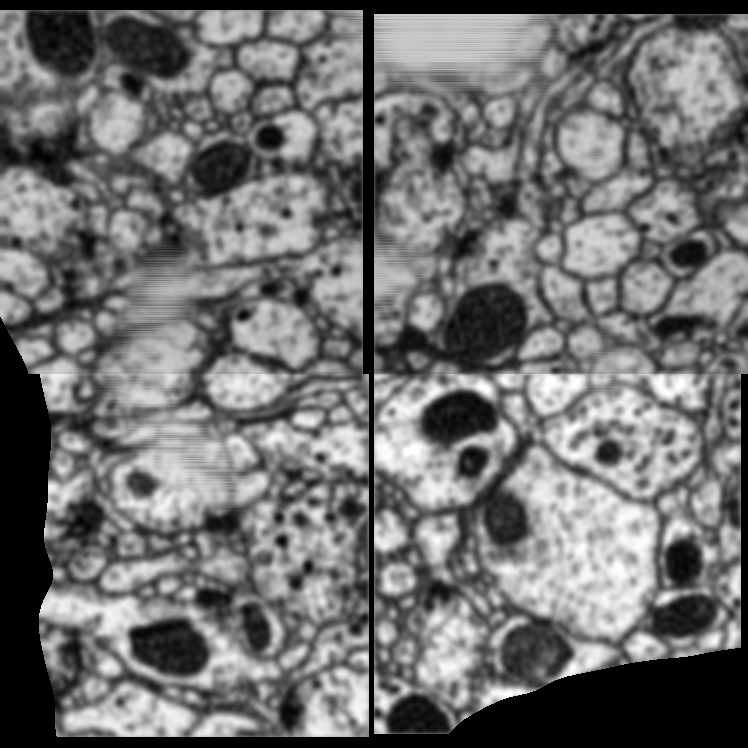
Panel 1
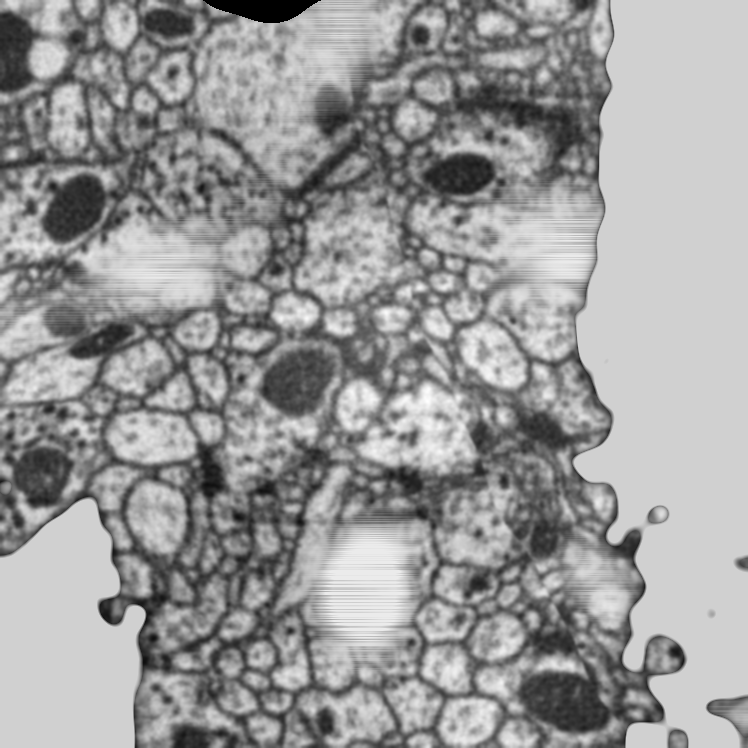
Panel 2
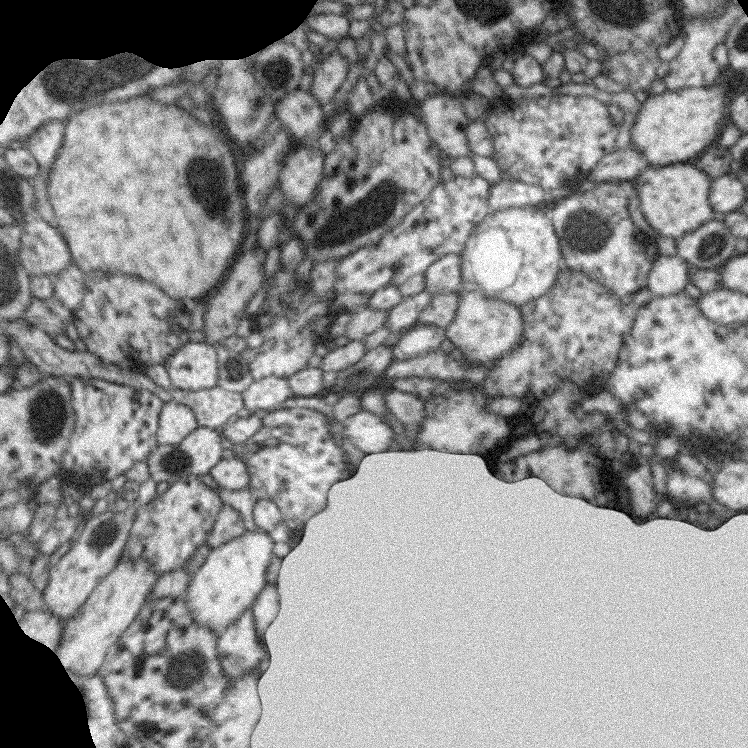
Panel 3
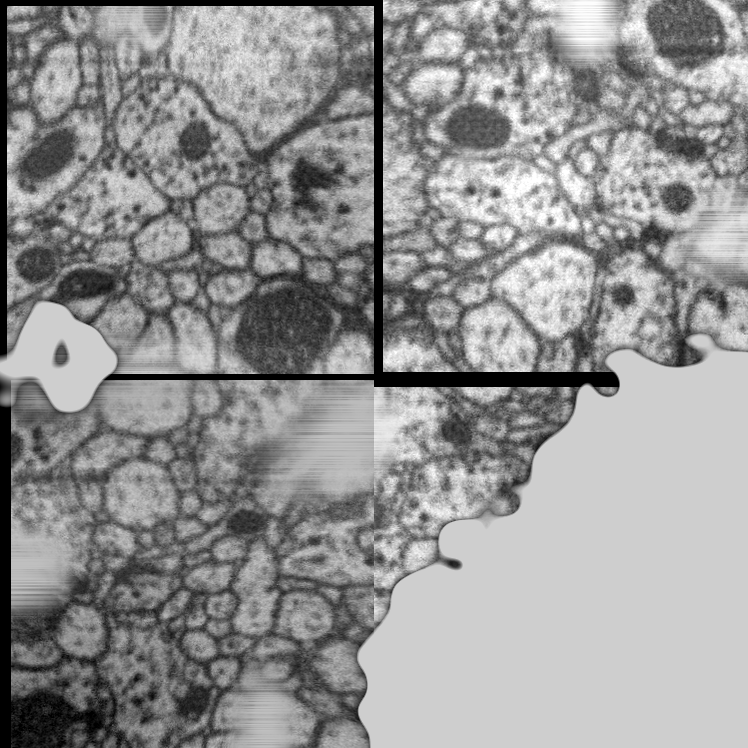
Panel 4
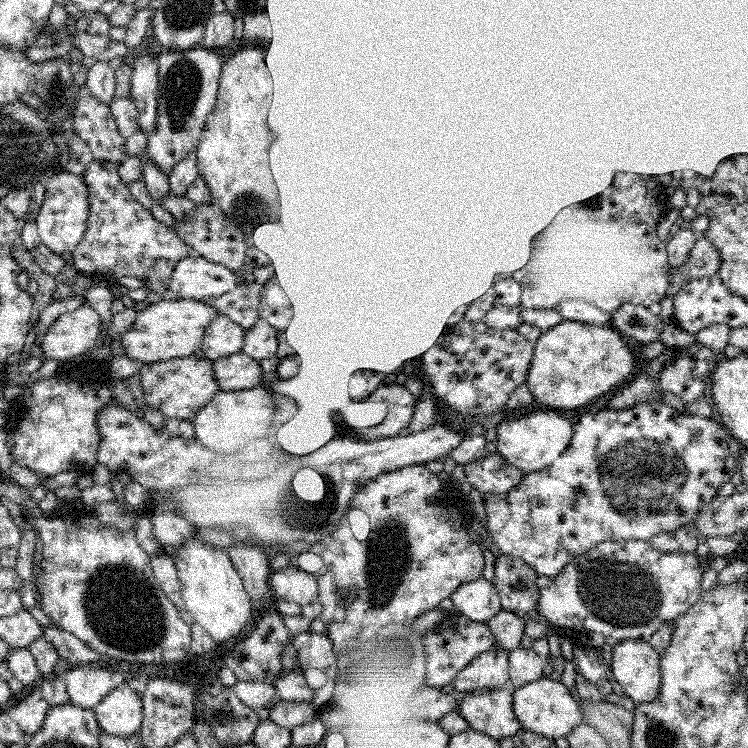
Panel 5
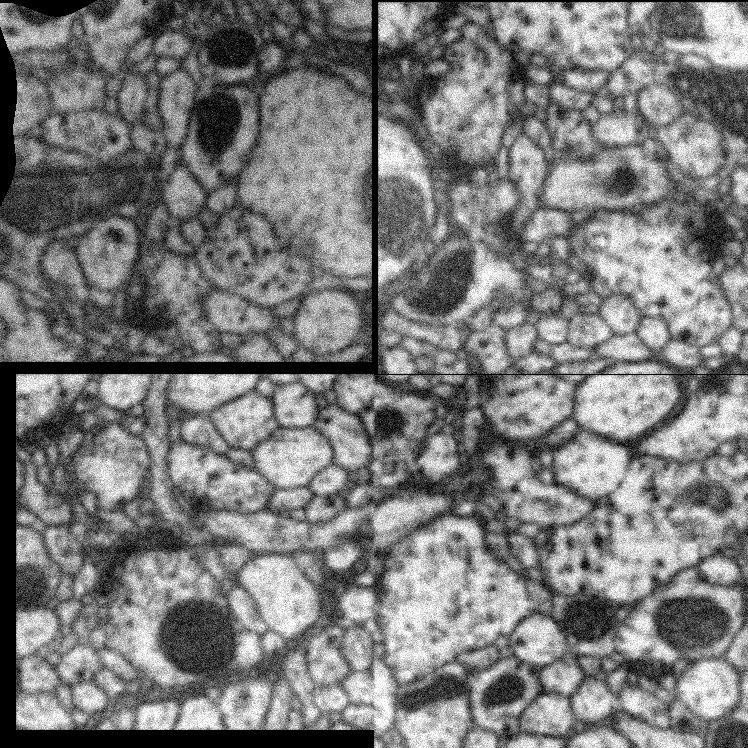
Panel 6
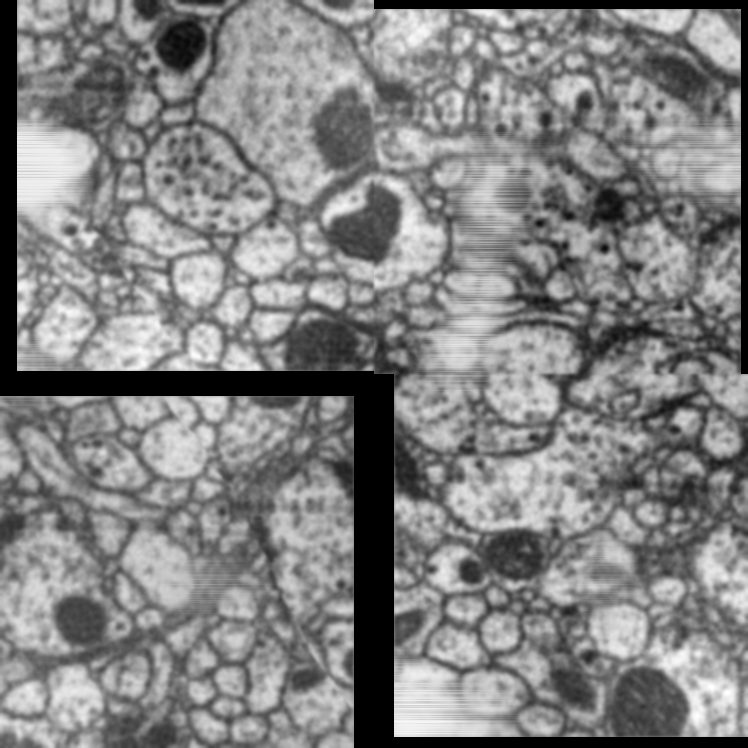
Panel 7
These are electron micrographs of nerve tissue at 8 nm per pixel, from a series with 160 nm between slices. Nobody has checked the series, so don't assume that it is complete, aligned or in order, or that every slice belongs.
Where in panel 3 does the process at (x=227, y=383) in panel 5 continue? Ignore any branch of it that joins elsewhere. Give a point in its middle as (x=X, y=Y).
(x=229, y=523)

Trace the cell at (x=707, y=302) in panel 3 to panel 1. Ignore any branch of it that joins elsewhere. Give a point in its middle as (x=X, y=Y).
(x=26, y=274)

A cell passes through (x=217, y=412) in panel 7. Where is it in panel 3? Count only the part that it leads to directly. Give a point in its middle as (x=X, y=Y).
(x=234, y=473)

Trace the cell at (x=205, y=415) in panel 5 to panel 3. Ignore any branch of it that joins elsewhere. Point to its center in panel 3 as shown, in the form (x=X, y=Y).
(x=233, y=576)

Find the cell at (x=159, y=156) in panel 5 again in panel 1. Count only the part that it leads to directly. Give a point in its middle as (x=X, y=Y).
(x=685, y=553)

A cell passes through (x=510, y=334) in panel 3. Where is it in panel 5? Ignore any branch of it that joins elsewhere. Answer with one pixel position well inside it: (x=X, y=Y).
(x=531, y=445)

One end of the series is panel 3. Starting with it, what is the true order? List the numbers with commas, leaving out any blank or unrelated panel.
3, 2, 4, 1, 7, 6, 5

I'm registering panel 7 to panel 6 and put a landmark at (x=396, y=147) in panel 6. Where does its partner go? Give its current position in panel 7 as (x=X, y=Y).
(x=353, y=78)

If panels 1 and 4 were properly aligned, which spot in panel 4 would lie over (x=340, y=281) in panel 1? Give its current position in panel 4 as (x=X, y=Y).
(x=411, y=421)

